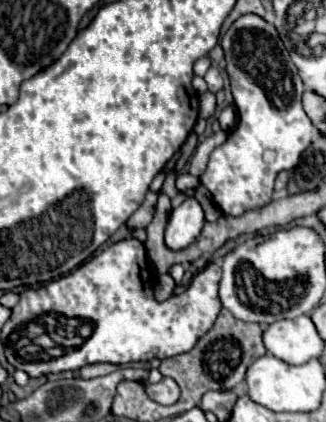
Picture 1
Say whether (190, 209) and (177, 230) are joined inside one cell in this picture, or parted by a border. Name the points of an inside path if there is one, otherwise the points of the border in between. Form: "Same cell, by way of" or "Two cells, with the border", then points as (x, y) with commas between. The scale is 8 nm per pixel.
Same cell, by way of (181, 218)

